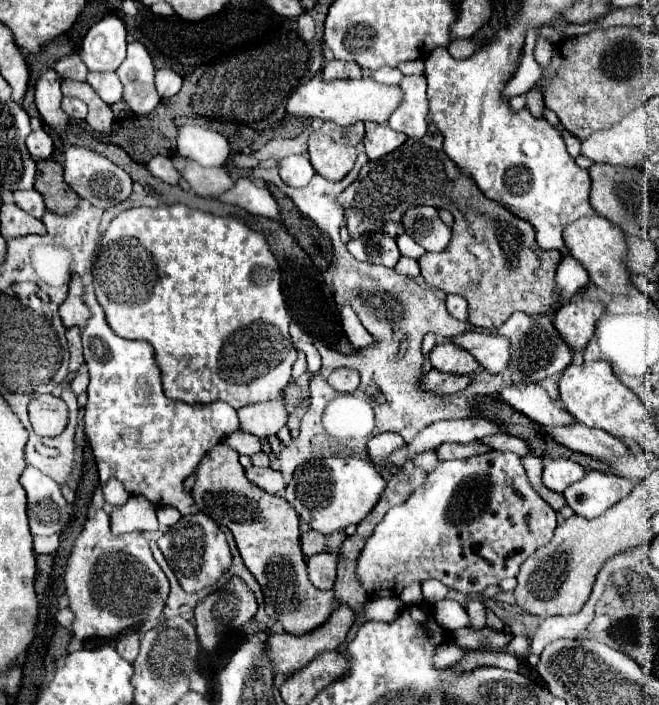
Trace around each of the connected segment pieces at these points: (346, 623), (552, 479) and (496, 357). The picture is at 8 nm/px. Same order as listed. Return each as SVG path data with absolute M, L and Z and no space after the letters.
M341 604L339 608L335 608L331 612L331 616L329 616L329 620L325 624L321 624L315 630L311 630L309 634L301 634L301 636L295 636L295 634L289 634L289 632L269 634L269 638L267 638L267 656L269 656L271 664L273 664L273 672L291 676L293 672L297 672L303 666L307 666L317 654L321 654L325 650L337 650L339 646L343 646L345 644L345 636L347 636L349 628L355 622L355 616L351 612L353 610L349 606Z
M567 458L543 460L543 484L553 492L563 492L569 484L585 476L585 468Z
M465 332L449 338L449 342L469 352L479 362L479 366L491 374L499 374L507 368L509 342L505 336L489 332Z

